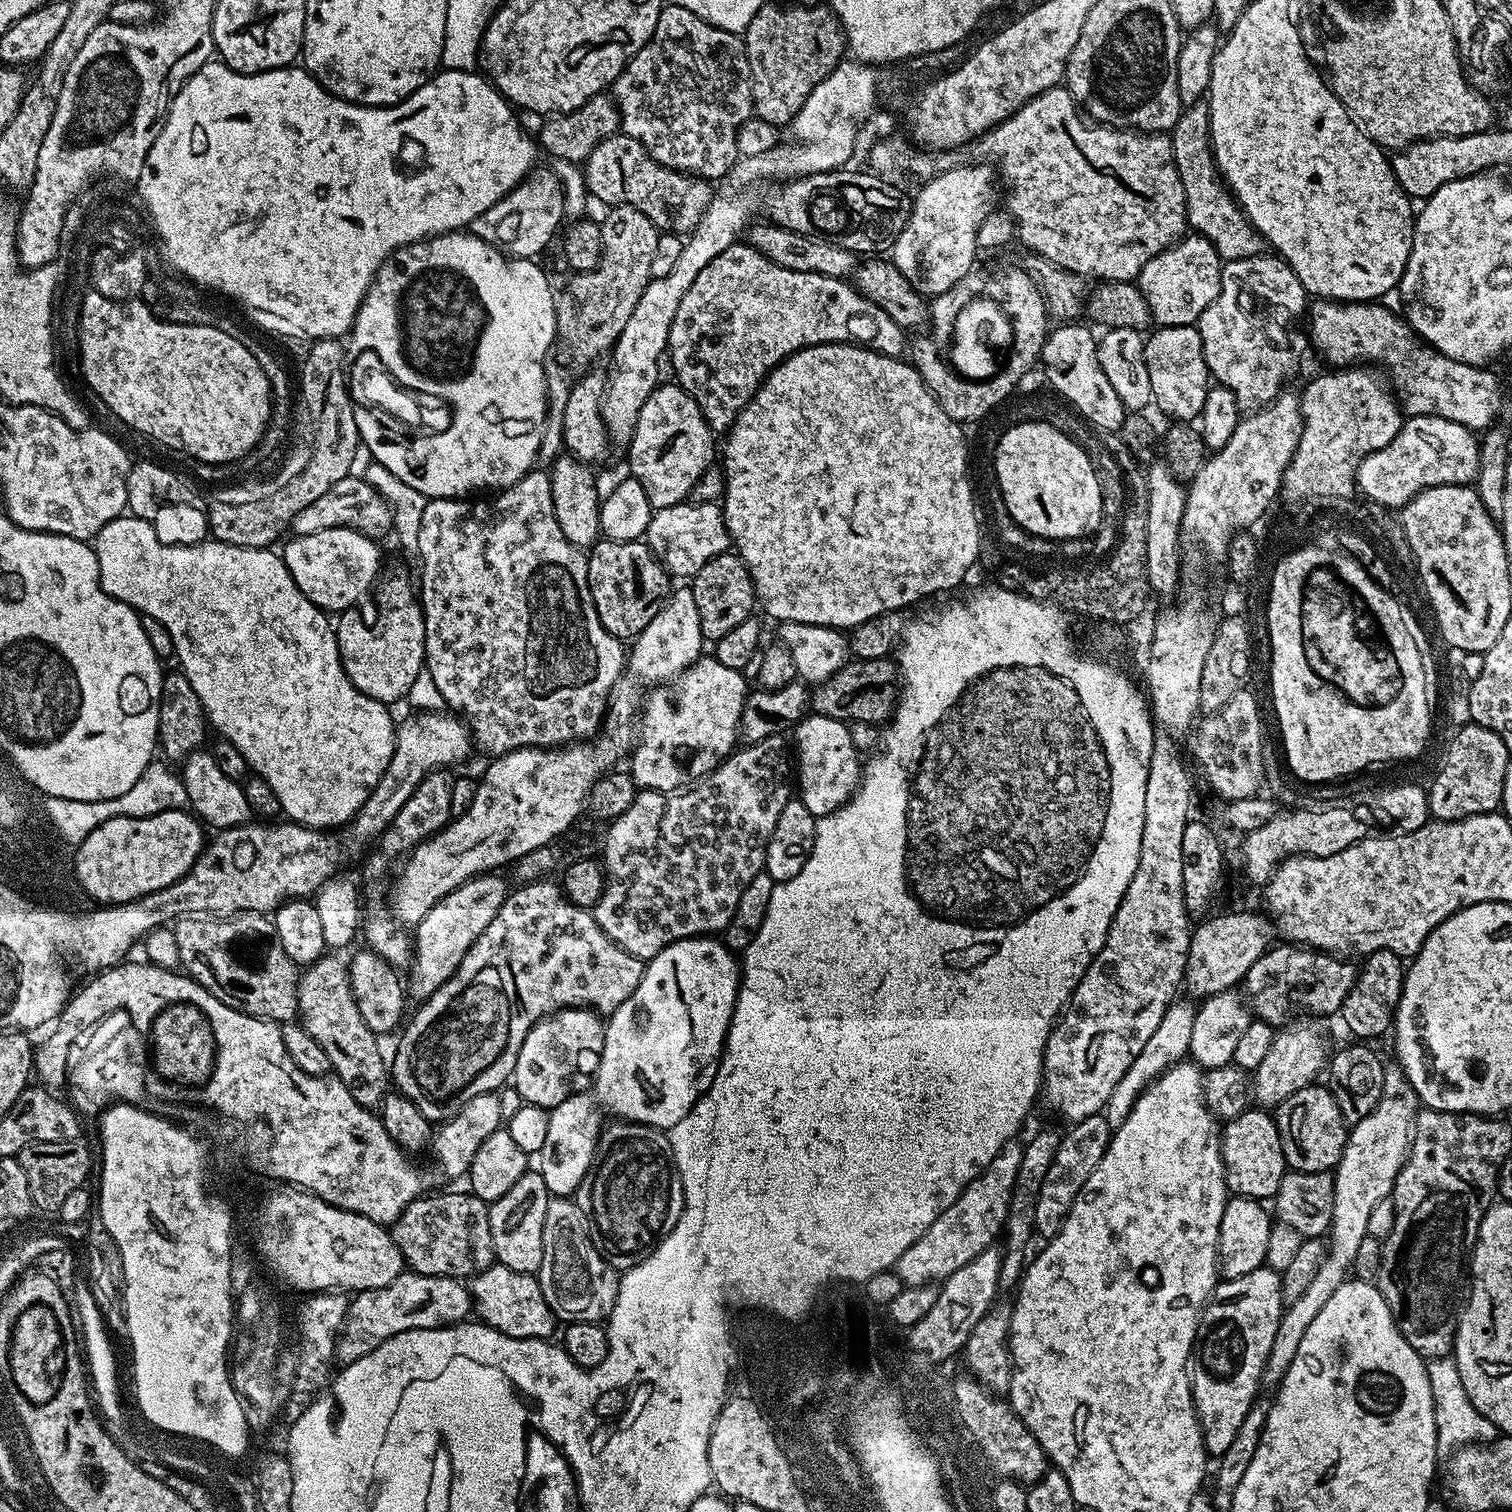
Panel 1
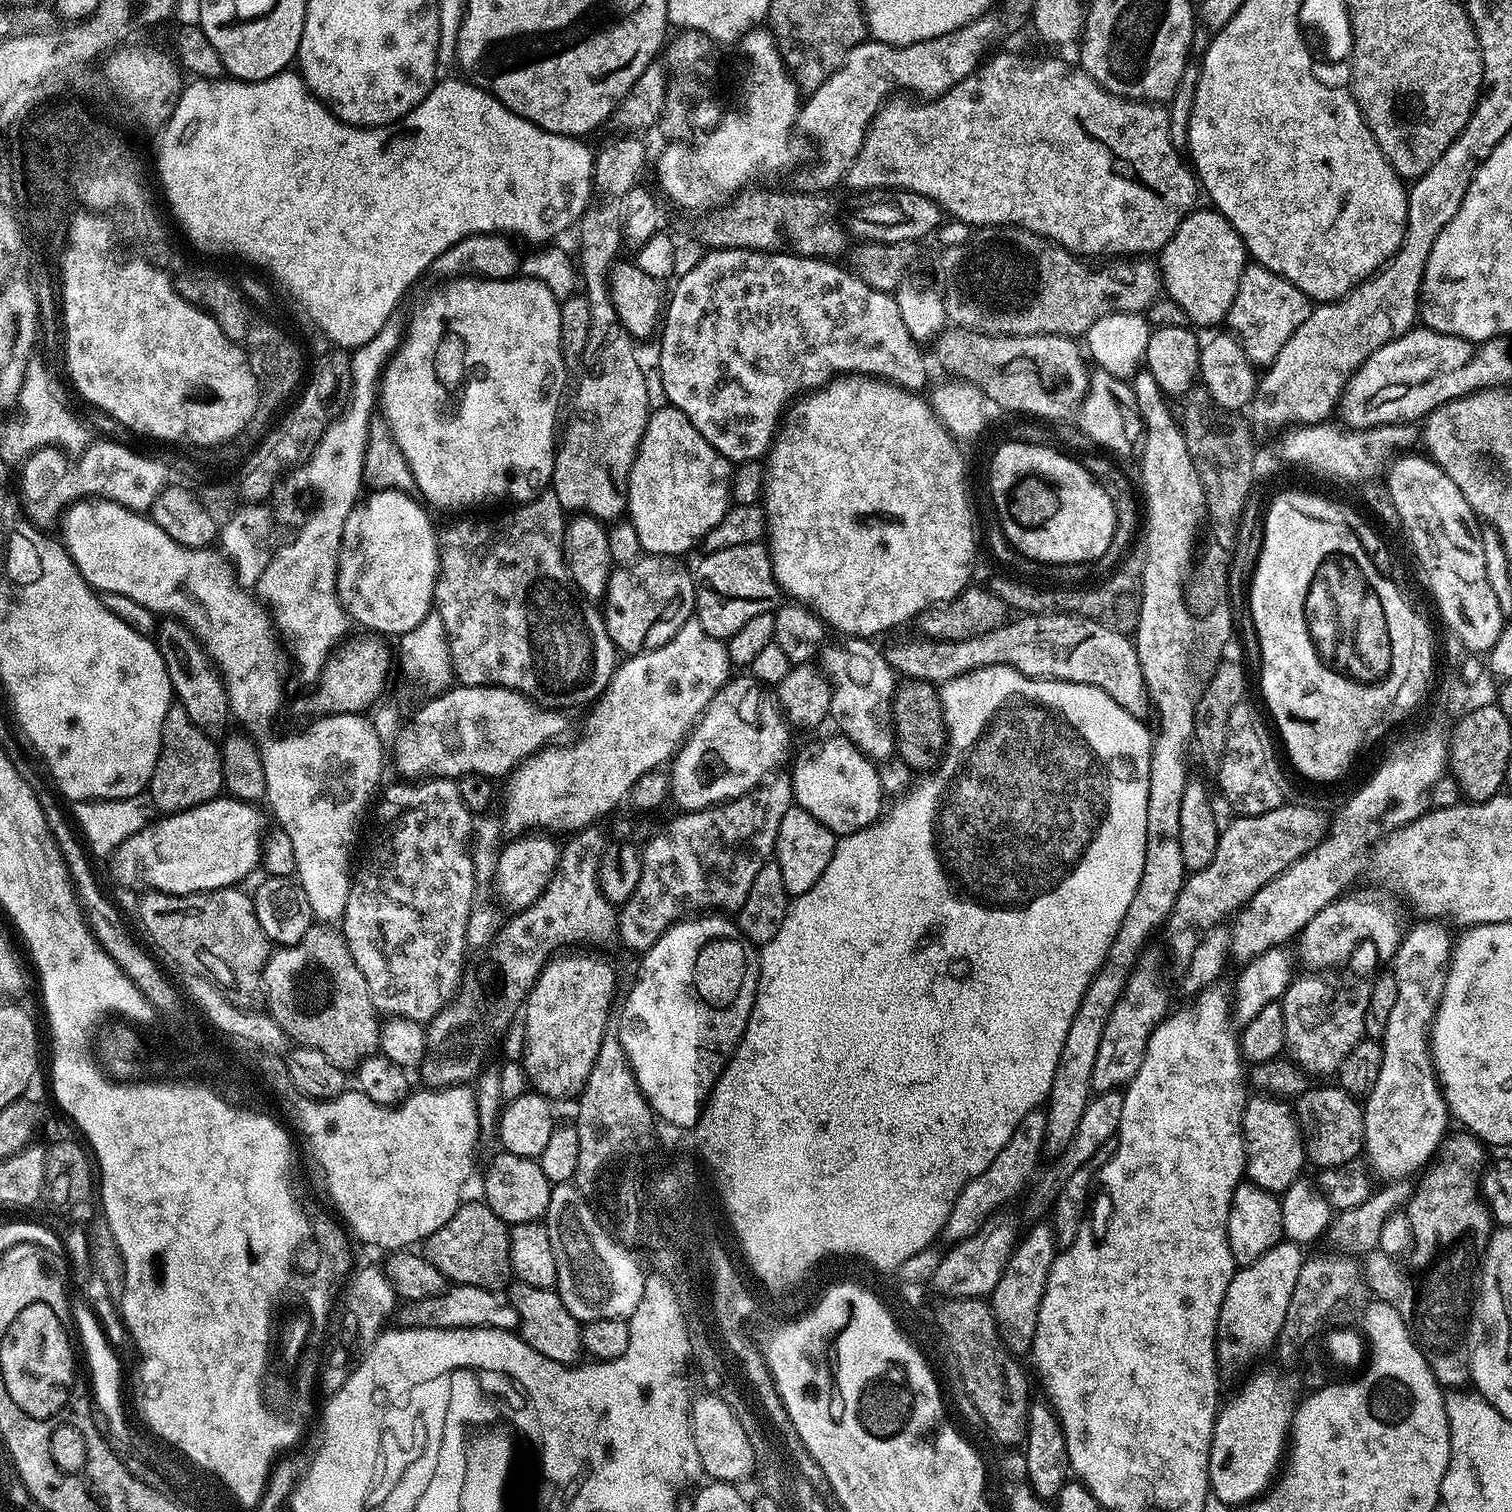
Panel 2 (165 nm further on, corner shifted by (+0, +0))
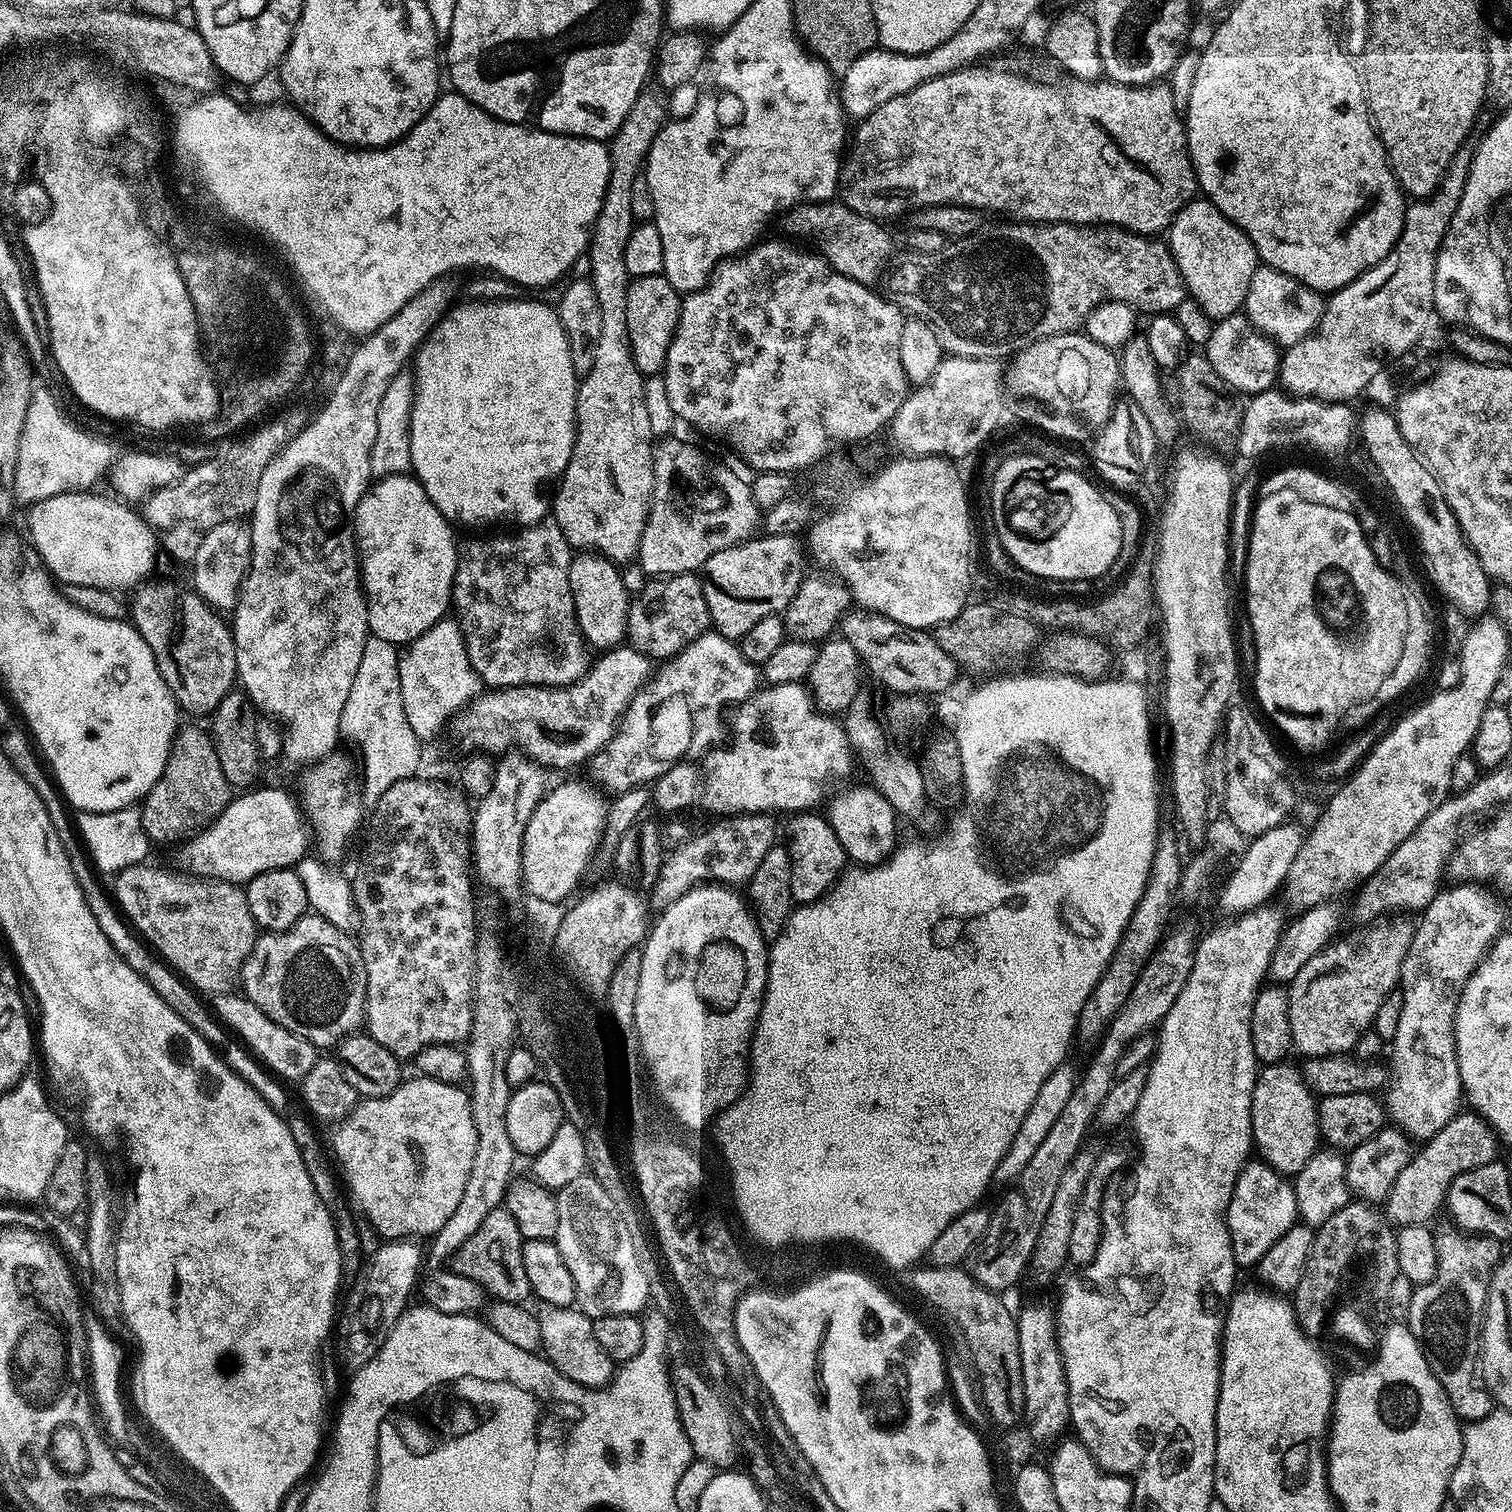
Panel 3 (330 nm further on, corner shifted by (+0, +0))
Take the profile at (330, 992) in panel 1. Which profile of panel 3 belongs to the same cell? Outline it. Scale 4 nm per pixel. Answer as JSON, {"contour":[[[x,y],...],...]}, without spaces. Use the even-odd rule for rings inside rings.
{"contour":[[[305,914],[281,932],[265,931],[257,935],[248,957],[240,967],[239,987],[244,987],[241,988],[243,995],[274,1022],[306,1038],[317,1049],[331,1049],[345,1036],[355,1033],[359,1029],[356,1027],[361,1027],[364,1019],[364,959],[360,956],[359,943],[350,937],[347,931],[338,929],[315,914]]]}

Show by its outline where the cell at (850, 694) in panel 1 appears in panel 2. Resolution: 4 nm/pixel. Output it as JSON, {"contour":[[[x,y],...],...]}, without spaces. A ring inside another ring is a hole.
{"contour":[[[905,679],[897,683],[890,701],[890,727],[894,737],[894,748],[899,759],[908,763],[913,770],[933,769],[946,748],[944,711],[937,685],[926,680]]]}

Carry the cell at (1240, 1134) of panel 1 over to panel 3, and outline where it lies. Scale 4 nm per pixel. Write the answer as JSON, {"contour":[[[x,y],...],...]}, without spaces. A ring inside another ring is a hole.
{"contour":[[[1292,1062],[1266,1064],[1259,1069],[1252,1095],[1252,1138],[1259,1159],[1289,1178],[1310,1162],[1321,1143],[1317,1097],[1308,1088],[1303,1071]]]}

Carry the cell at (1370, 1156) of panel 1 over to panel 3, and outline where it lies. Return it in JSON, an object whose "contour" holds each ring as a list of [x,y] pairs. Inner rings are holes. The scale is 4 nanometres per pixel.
{"contour":[[[1456,882],[1451,886],[1453,888],[1445,887],[1441,890],[1432,899],[1430,906],[1426,906],[1419,913],[1416,933],[1410,942],[1410,950],[1406,950],[1406,958],[1402,962],[1402,970],[1400,971],[1398,990],[1404,999],[1402,1002],[1402,1019],[1398,1022],[1398,1034],[1394,1034],[1394,1038],[1390,1042],[1390,1052],[1392,1048],[1392,1064],[1390,1063],[1390,1083],[1386,1088],[1386,1093],[1388,1092],[1386,1112],[1393,1125],[1399,1126],[1403,1131],[1408,1133],[1409,1137],[1415,1138],[1420,1142],[1429,1140],[1434,1134],[1438,1134],[1438,1130],[1442,1130],[1442,1126],[1446,1126],[1446,1122],[1453,1120],[1457,1112],[1461,1111],[1462,1089],[1460,1086],[1460,1071],[1458,1070],[1458,1054],[1456,1053],[1456,1011],[1458,1010],[1458,1002],[1460,1001],[1460,995],[1466,986],[1466,982],[1472,977],[1476,967],[1487,956],[1488,949],[1492,947],[1492,943],[1505,931],[1504,908],[1500,905],[1499,898],[1490,889],[1486,888],[1488,886],[1480,882]]]}

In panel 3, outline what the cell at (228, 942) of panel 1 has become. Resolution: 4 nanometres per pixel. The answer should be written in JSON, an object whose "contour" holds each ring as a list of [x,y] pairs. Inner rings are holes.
{"contour":[[[145,862],[143,864],[135,864],[130,866],[126,870],[115,873],[114,880],[116,880],[116,896],[114,892],[114,900],[118,905],[119,911],[123,913],[126,917],[127,923],[131,925],[133,929],[155,951],[158,953],[161,960],[165,964],[171,966],[177,973],[182,974],[183,979],[187,981],[189,985],[197,993],[205,994],[204,992],[212,992],[211,994],[224,994],[229,991],[228,988],[231,984],[235,985],[237,983],[238,977],[240,975],[240,967],[243,966],[244,960],[248,957],[250,950],[254,942],[256,941],[258,935],[258,925],[256,919],[250,914],[250,906],[248,905],[248,894],[247,891],[239,884],[231,884],[228,880],[214,880],[211,878],[205,878],[202,876],[197,876],[195,874],[187,874],[188,876],[183,876],[180,872],[171,872],[168,868],[151,868],[151,863]]]}

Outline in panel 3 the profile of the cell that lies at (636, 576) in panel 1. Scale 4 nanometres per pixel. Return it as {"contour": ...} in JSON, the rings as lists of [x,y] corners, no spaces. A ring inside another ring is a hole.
{"contour":[[[683,572],[667,578],[652,578],[628,605],[626,640],[631,647],[656,662],[667,662],[687,644],[709,631],[712,619],[706,606],[704,582],[699,575]]]}

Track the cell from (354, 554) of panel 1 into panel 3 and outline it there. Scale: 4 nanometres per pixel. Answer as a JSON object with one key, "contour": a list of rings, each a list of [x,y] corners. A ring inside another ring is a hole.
{"contour":[[[411,475],[385,476],[377,479],[371,485],[369,491],[365,492],[364,497],[358,502],[356,514],[354,517],[354,536],[358,541],[358,563],[362,577],[362,587],[364,590],[364,599],[368,601],[368,630],[369,633],[378,638],[385,639],[397,646],[407,646],[413,640],[417,640],[430,626],[434,626],[440,620],[445,619],[446,613],[452,604],[452,583],[456,573],[456,557],[458,555],[458,539],[454,533],[453,525],[445,516],[434,506],[434,502],[426,494],[426,490],[420,485],[420,481]]]}

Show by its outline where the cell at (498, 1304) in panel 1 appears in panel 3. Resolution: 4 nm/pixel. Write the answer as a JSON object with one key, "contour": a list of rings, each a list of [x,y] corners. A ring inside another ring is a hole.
{"contour":[[[549,1304],[539,1309],[538,1315],[542,1326],[543,1355],[563,1376],[584,1388],[602,1388],[612,1383],[614,1362],[610,1354],[602,1350],[602,1346],[598,1344],[598,1338],[594,1338],[592,1317],[575,1306],[563,1308]]]}

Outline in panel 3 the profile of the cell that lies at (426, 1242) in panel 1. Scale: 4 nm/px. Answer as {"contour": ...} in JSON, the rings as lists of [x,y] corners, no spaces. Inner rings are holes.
{"contour":[[[501,1206],[490,1211],[478,1230],[462,1244],[451,1261],[451,1271],[462,1274],[462,1278],[470,1278],[470,1282],[478,1282],[478,1286],[482,1286],[493,1301],[524,1304],[532,1291],[522,1266],[524,1242],[518,1230],[518,1222],[514,1222],[508,1209]]]}

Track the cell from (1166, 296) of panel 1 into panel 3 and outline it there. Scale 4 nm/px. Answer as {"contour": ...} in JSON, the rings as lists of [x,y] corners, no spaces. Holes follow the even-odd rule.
{"contour":[[[1193,198],[1184,205],[1183,210],[1172,220],[1171,228],[1166,232],[1166,243],[1172,252],[1174,262],[1184,279],[1187,295],[1212,316],[1213,321],[1225,320],[1244,307],[1246,290],[1250,290],[1250,278],[1254,278],[1254,270],[1258,266],[1256,247],[1250,238],[1234,222],[1230,222],[1206,198]]]}

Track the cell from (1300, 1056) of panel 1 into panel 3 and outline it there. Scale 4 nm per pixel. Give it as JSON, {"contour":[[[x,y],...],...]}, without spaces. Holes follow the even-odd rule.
{"contour":[[[1385,914],[1377,920],[1365,923],[1361,932],[1352,932],[1349,936],[1341,935],[1314,954],[1287,985],[1292,1047],[1297,1053],[1301,1052],[1301,1057],[1351,1053],[1360,1035],[1372,1028],[1374,1018],[1378,1014],[1378,1006],[1382,1006],[1389,994],[1397,991],[1402,962],[1416,933],[1416,924],[1407,919],[1410,920],[1404,914]]]}

